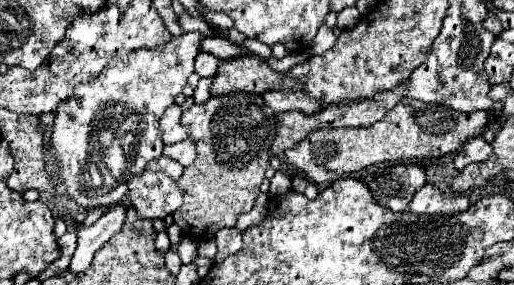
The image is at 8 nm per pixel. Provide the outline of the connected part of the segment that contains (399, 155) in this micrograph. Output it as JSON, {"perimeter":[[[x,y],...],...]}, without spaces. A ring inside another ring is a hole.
{"perimeter":[[[403,99],[397,103],[395,111],[389,111],[383,121],[373,127],[341,127],[341,129],[317,129],[307,135],[301,143],[285,151],[287,161],[305,173],[313,183],[323,185],[337,181],[343,175],[359,173],[365,167],[385,161],[405,161],[405,159],[423,159],[423,157],[443,157],[453,153],[465,141],[481,135],[487,127],[489,111],[461,113],[443,107],[431,105],[415,99]]]}

